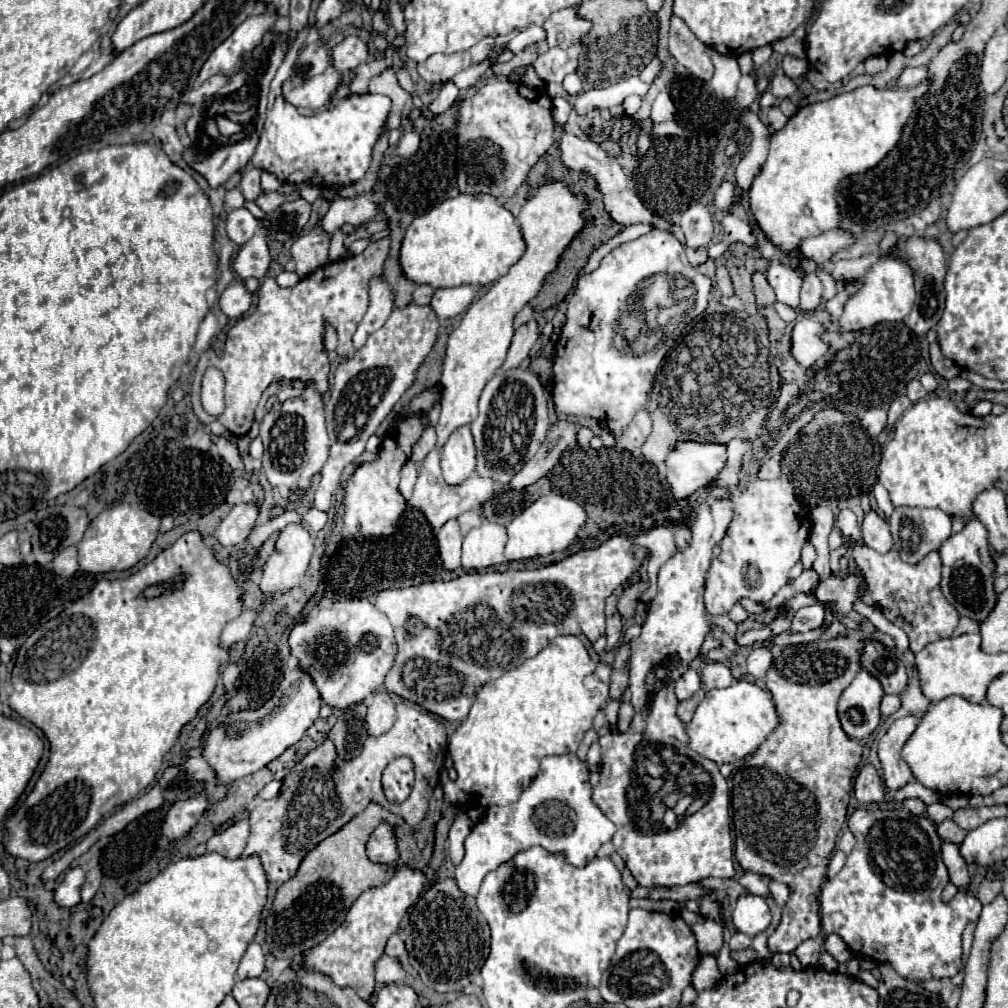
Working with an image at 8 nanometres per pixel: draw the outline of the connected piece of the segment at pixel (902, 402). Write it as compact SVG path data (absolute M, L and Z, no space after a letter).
M906 396L896 398L896 400L890 404L890 410L888 410L888 428L892 428L892 426L896 424L896 420L902 416L902 412L904 412L906 408L910 408L910 406L912 406L912 402L910 402Z

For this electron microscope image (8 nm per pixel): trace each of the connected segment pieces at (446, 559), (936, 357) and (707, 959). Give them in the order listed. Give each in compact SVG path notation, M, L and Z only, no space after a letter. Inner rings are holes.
M448 520L438 532L438 550L446 570L460 568L462 556L462 534L456 520Z
M932 342L932 344L930 344L930 362L932 362L934 370L936 370L942 378L946 378L946 380L950 380L950 378L954 378L954 376L960 374L960 368L958 368L952 360L948 360L948 358L942 356L938 342Z
M712 954L702 956L698 968L692 974L692 986L696 990L706 990L706 988L714 988L720 980L722 980L722 974L718 970L716 956L712 956Z

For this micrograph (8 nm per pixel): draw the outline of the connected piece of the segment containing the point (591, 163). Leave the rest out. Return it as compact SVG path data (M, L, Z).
M562 134L562 140L560 140L560 160L566 168L570 170L586 170L588 174L592 174L598 182L598 188L602 190L604 194L604 206L608 210L608 214L622 226L630 226L630 224L638 224L638 222L646 222L646 224L654 224L656 228L660 230L670 230L682 244L684 244L684 236L682 236L682 230L678 224L672 224L670 220L666 218L658 218L654 216L650 210L644 208L644 204L640 202L640 198L634 194L634 190L628 186L628 180L626 180L626 174L622 172L620 164L616 162L616 158L610 158L596 142L592 142L590 138L586 136L574 136L574 134Z

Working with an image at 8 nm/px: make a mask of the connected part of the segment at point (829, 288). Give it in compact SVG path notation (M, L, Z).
M816 272L816 274L818 274L818 278L820 278L820 280L822 280L822 284L824 284L822 298L824 298L824 300L834 298L834 294L836 294L836 280L834 280L828 272Z

